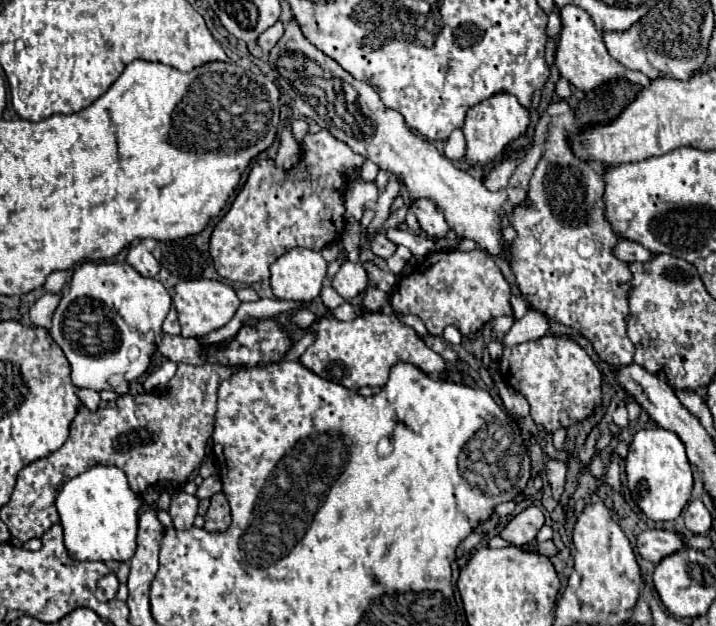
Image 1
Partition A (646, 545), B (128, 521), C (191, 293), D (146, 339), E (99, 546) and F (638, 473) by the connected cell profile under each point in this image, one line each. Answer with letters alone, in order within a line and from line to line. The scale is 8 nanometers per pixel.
A
B E
C
D
F

